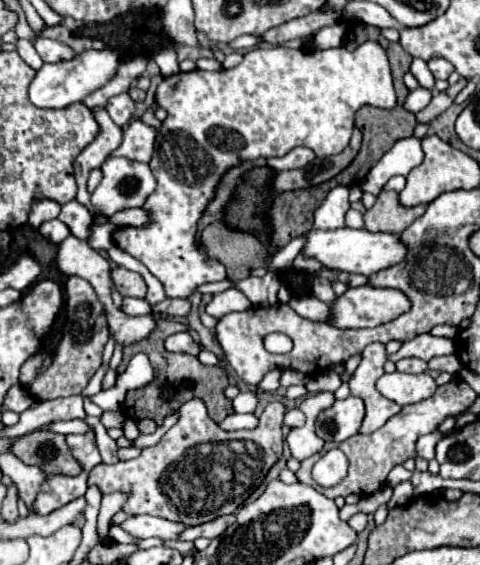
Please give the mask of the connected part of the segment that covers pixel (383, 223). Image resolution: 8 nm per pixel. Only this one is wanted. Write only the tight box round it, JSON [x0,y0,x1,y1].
[364,191,426,233]

